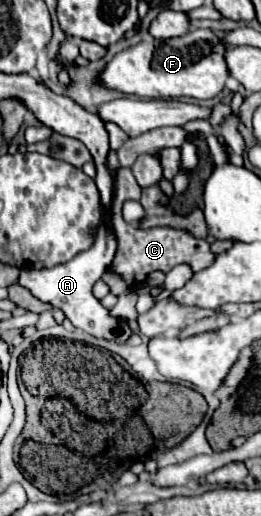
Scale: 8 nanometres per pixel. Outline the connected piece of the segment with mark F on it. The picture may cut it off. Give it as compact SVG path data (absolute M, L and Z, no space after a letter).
M194 29L176 39L164 41L140 41L138 45L118 53L104 69L102 81L106 87L148 97L148 99L212 99L224 91L224 83L230 77L226 55L228 45L222 43L222 33L214 29Z

